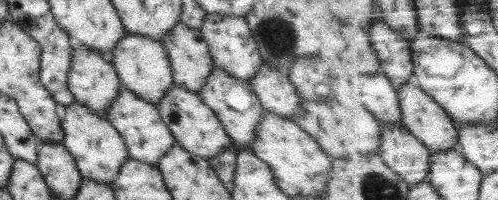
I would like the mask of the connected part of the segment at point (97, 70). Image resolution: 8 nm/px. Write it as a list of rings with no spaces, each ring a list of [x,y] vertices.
[[[83,46],[82,51],[73,49],[67,85],[75,100],[104,117],[121,88],[110,59],[87,46]]]

